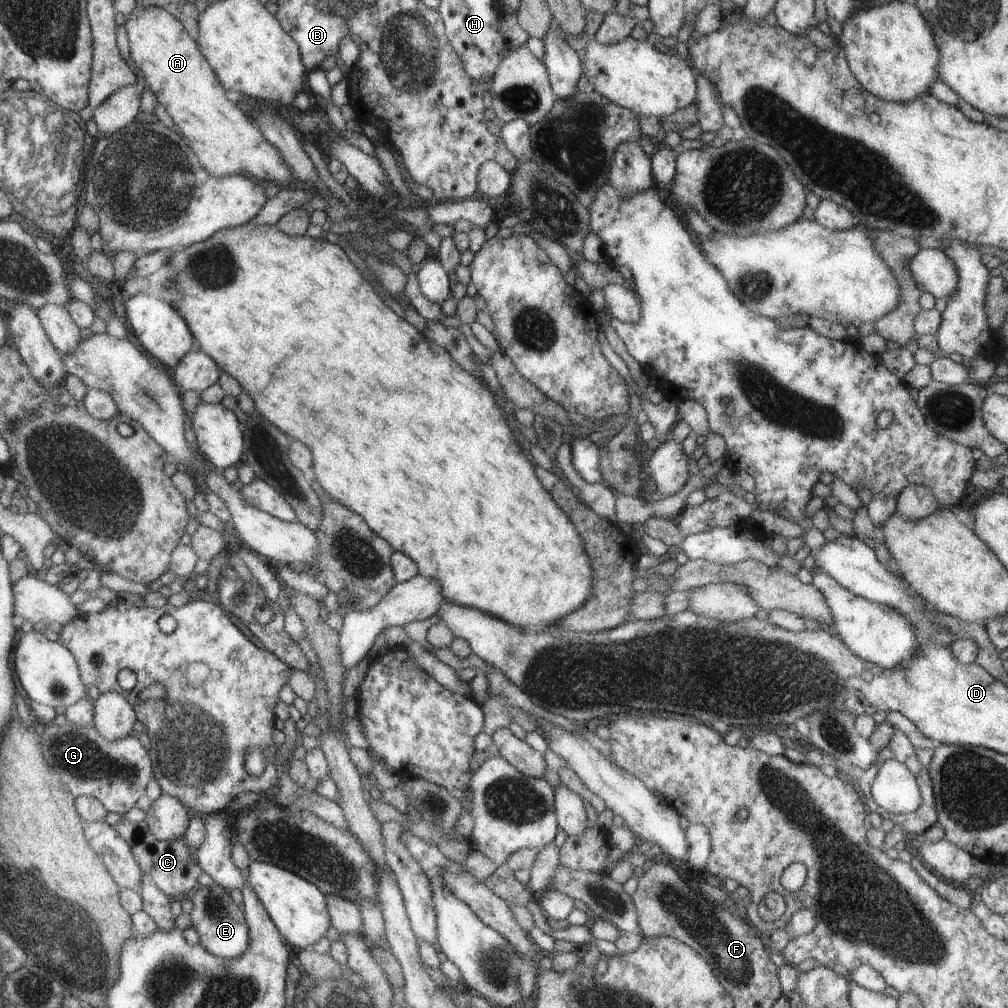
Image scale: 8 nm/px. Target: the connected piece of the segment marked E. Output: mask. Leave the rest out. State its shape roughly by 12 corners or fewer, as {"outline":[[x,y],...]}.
{"outline":[[213,884],[196,887],[191,926],[205,952],[231,960],[249,946],[241,906]]}

